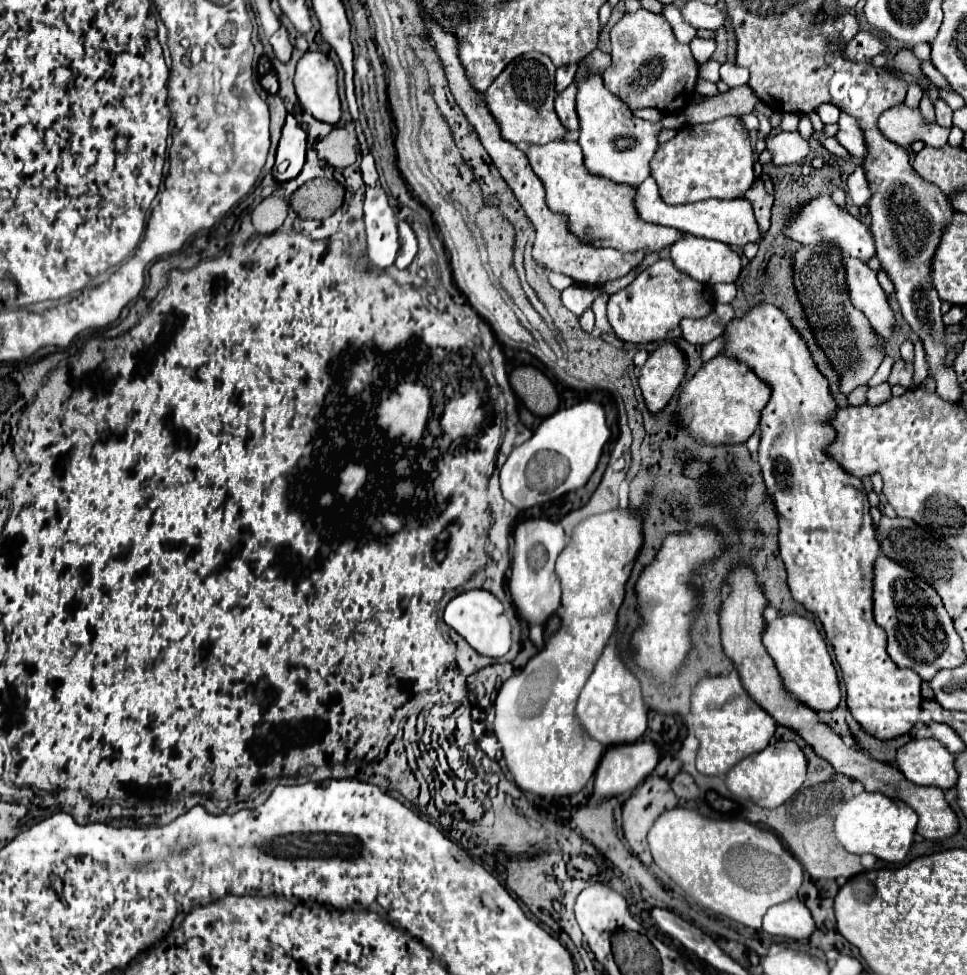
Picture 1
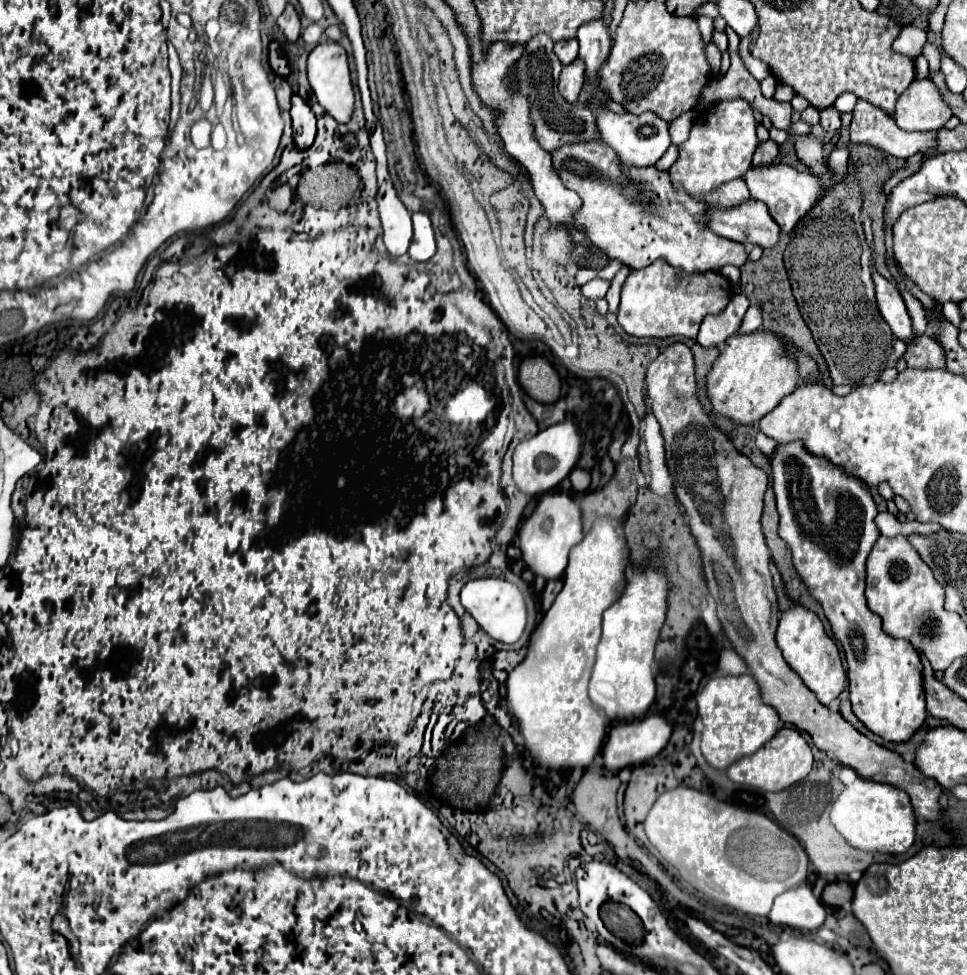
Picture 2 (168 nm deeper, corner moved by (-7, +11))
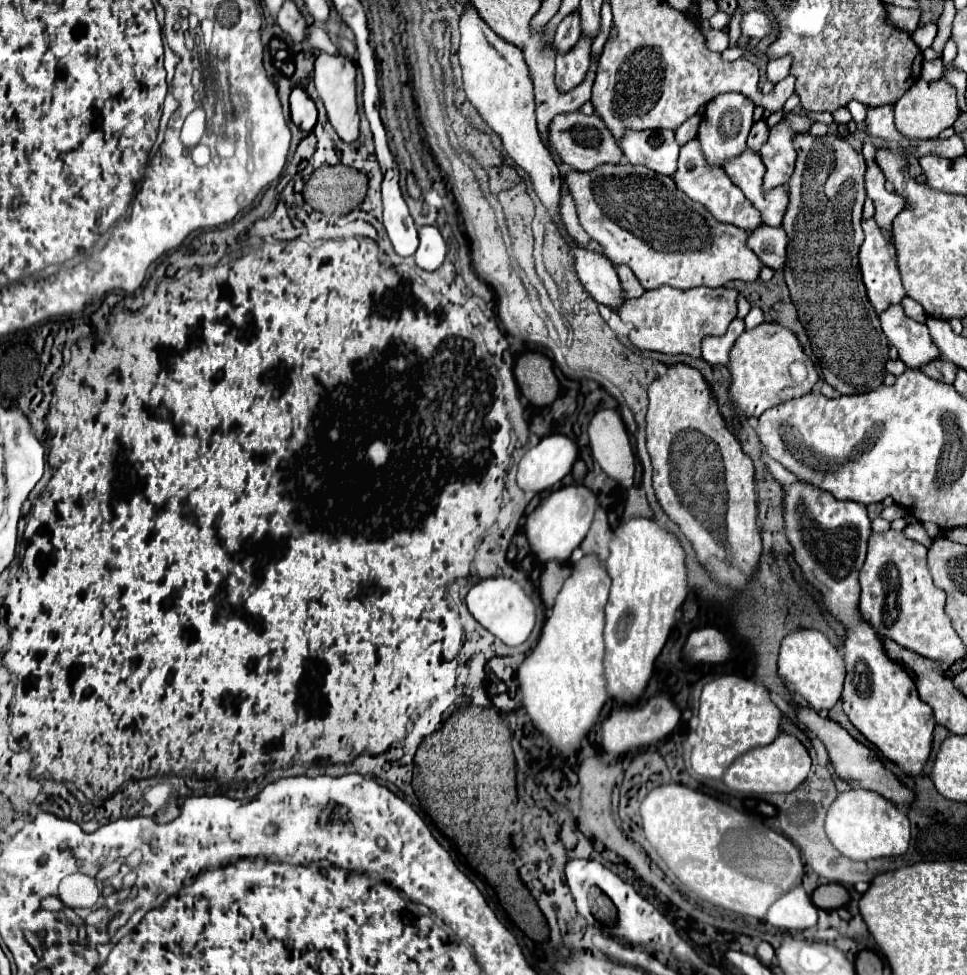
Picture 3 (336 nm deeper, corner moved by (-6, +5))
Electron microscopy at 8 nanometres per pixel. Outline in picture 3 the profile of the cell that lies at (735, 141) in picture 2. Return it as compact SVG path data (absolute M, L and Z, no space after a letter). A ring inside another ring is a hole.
M721 93L715 99L711 99L711 103L707 103L697 139L701 141L701 149L711 165L721 165L723 161L733 159L743 149L747 149L745 141L753 125L753 109L755 109L753 101L739 93Z

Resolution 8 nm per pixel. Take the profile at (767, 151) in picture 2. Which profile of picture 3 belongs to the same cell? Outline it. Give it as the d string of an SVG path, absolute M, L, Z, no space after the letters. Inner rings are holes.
M761 119L761 121L755 121L753 123L753 127L751 127L751 135L747 137L747 147L751 149L751 151L759 151L761 149L761 145L767 141L767 137L769 137L769 127L767 127L767 121L765 119Z

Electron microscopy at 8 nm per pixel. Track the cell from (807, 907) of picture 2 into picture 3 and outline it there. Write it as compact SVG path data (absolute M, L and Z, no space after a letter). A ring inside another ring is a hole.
M793 887L767 911L767 921L781 929L809 929L817 925L817 907L803 887Z

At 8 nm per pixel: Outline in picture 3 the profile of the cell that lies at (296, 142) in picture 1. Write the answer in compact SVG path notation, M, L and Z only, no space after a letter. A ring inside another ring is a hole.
M293 87L291 91L291 119L303 131L311 131L317 121L317 107L315 101L307 95L303 87Z

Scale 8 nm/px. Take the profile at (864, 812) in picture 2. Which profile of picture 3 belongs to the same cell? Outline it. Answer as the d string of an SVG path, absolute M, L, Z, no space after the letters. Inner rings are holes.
M849 789L837 795L825 817L825 833L833 847L853 861L903 855L911 839L907 815L901 813L891 801L867 789Z

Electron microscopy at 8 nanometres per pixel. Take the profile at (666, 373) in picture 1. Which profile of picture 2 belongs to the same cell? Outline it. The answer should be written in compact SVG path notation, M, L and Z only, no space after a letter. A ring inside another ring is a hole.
M672 343L666 349L660 351L660 355L650 363L646 371L646 389L652 399L652 413L658 419L662 427L662 435L666 441L666 463L670 469L670 475L674 479L674 491L678 499L684 505L684 513L690 519L692 535L698 541L698 547L702 551L704 561L704 573L708 579L710 595L714 597L718 605L718 617L722 621L724 633L734 645L736 653L744 659L748 669L752 671L752 677L756 679L760 693L768 705L776 709L780 719L784 723L792 723L802 731L808 731L814 737L814 745L828 753L832 759L836 759L844 767L852 767L860 777L870 781L888 783L894 787L904 789L914 805L914 811L918 817L924 817L928 821L934 821L944 813L944 807L940 805L942 787L924 777L914 763L904 761L898 753L876 745L862 733L858 733L840 713L832 713L826 705L822 705L816 695L804 685L804 681L788 667L784 661L780 649L776 647L774 633L778 627L778 601L772 587L772 573L770 573L770 551L764 541L764 533L760 527L760 515L762 515L762 499L768 485L768 477L762 469L754 467L752 461L738 453L730 439L708 419L708 415L702 411L698 399L696 399L696 379L694 379L694 357L688 345L684 343Z

